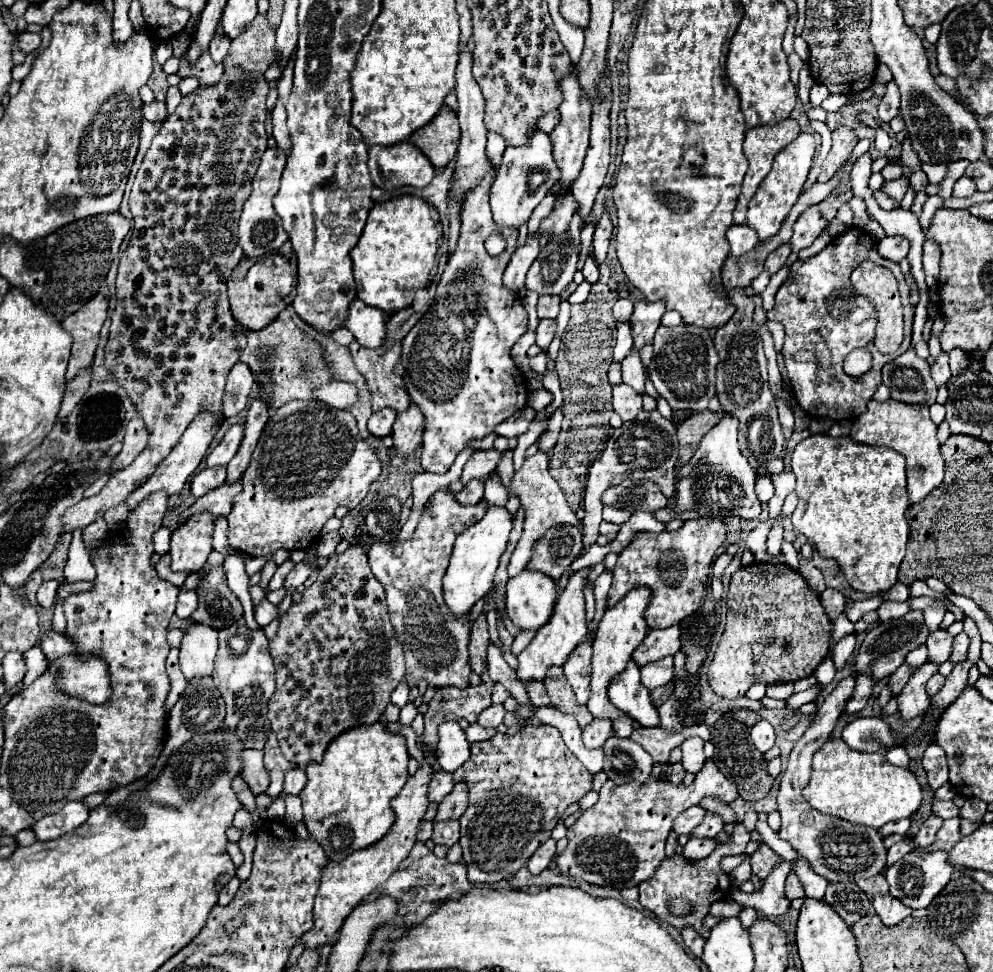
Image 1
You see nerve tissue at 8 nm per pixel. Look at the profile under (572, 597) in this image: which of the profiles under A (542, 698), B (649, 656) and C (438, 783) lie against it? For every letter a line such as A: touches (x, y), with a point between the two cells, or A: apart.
A: touches (534, 681)
B: apart
C: apart

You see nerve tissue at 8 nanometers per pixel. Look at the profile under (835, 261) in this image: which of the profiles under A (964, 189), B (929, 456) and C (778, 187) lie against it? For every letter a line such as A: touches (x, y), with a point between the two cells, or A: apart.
A: apart
B: touches (864, 411)
C: apart

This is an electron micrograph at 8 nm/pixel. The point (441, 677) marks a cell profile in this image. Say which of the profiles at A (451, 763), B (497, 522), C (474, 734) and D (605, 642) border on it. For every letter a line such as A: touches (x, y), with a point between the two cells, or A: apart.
A: apart
B: touches (448, 565)
C: apart
D: apart

